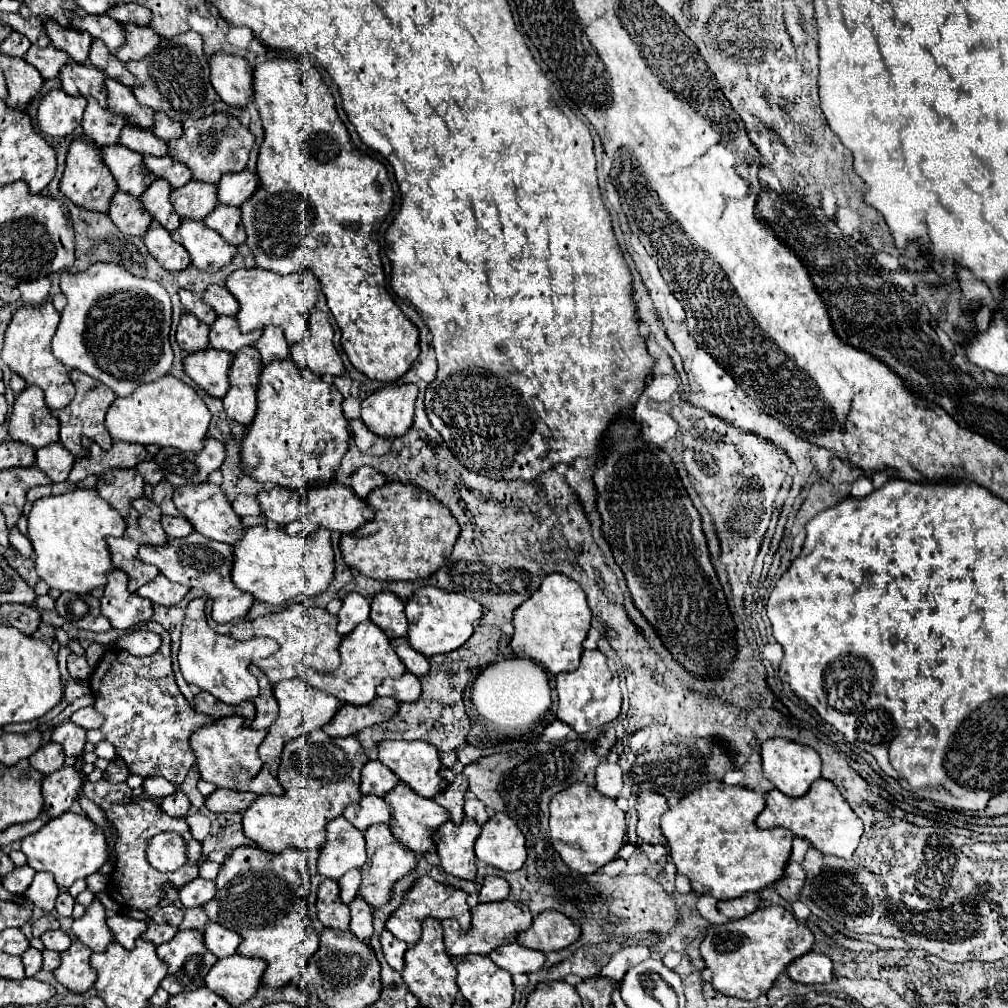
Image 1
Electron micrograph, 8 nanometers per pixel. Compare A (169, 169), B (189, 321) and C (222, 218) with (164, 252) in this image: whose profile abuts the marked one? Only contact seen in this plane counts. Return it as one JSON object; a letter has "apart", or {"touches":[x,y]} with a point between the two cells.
{"A":"apart","B":"apart","C":"apart"}

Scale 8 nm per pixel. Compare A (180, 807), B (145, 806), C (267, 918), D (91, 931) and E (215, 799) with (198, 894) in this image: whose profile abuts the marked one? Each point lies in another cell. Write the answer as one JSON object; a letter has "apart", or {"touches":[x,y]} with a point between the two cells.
{"A":"apart","B":{"touches":[188,882]},"C":{"touches":[214,894]},"D":"apart","E":"apart"}

